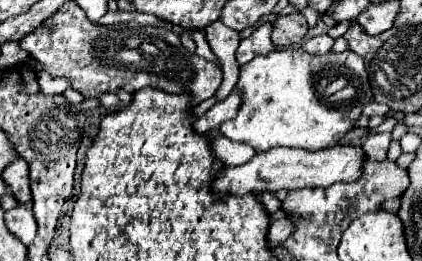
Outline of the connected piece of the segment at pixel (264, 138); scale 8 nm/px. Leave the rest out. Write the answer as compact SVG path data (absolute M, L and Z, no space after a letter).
M288 47L282 51L272 51L270 55L258 55L240 67L240 79L236 85L244 91L244 99L238 115L232 121L222 123L220 133L230 141L252 145L256 153L272 147L300 147L306 151L318 151L338 145L338 141L354 129L354 123L362 113L362 105L368 103L368 99L356 99L350 109L322 105L316 95L316 77L320 71L326 71L332 65L356 71L358 79L362 81L362 91L366 97L370 97L368 75L360 55L346 51L340 57L332 53L314 57L302 49Z

